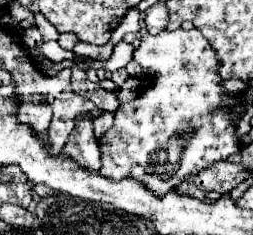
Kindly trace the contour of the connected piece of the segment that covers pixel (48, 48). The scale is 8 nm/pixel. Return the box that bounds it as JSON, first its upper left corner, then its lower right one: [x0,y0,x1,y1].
[22,41,78,63]

